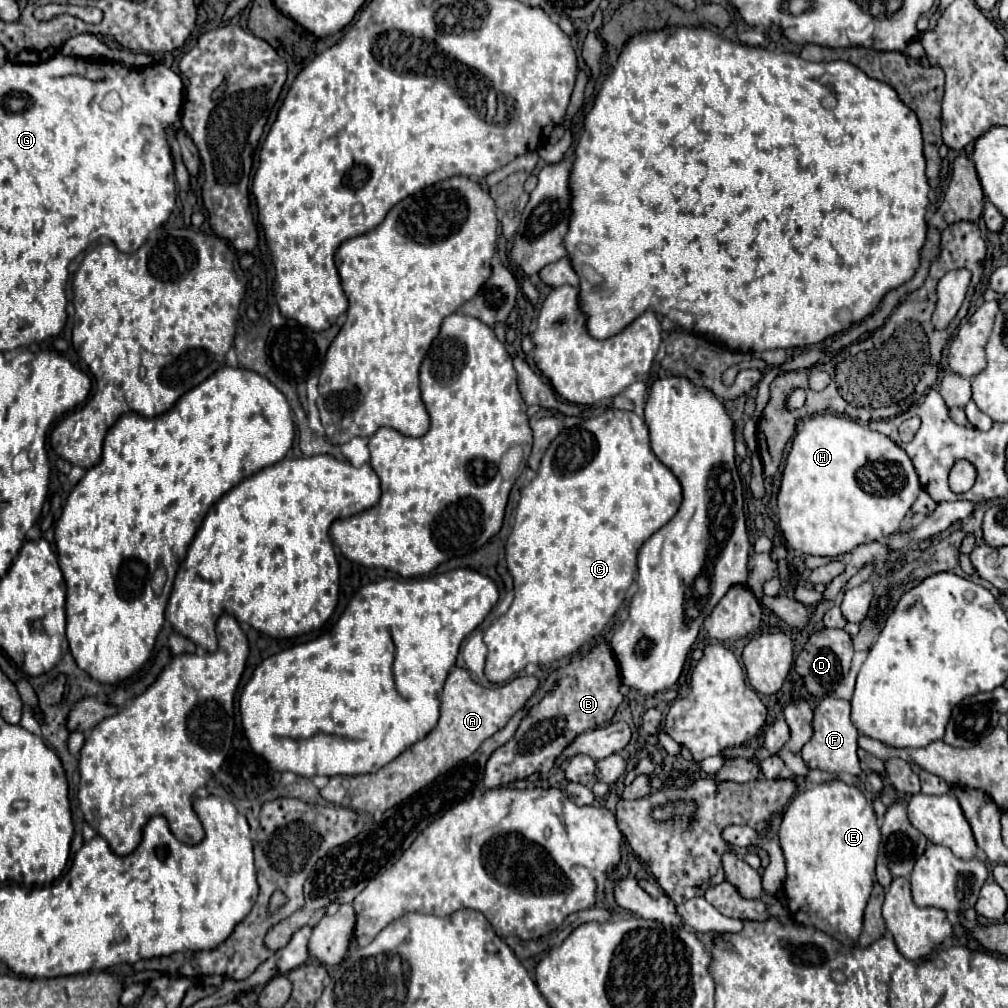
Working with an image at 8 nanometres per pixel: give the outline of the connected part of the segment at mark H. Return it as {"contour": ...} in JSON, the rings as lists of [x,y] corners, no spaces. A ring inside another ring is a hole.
{"contour":[[[814,415],[802,421],[786,459],[778,491],[780,533],[786,545],[804,555],[838,557],[854,551],[858,545],[886,539],[896,533],[920,491],[922,485],[910,457],[890,437],[862,427],[850,417]]]}

